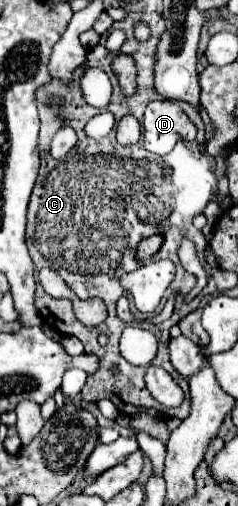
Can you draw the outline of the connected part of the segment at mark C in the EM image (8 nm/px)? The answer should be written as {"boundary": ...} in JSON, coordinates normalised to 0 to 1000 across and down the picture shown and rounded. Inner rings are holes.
{"boundary":[[[319,136],[311,152],[294,164],[252,160],[223,154],[202,168],[160,174],[151,180],[151,202],[160,208],[160,229],[168,235],[168,257],[160,265],[160,292],[168,296],[168,342],[160,342],[160,354],[151,354],[151,370],[134,377],[134,389],[126,389],[126,409],[118,409],[118,449],[109,449],[109,480],[118,480],[118,496],[126,496],[126,508],[143,516],[143,528],[151,536],[168,536],[176,528],[210,528],[210,532],[235,532],[235,540],[303,567],[303,575],[328,583],[328,587],[420,587],[445,607],[454,607],[454,630],[437,638],[420,638],[412,646],[387,646],[370,650],[361,642],[345,642],[311,619],[294,619],[294,599],[277,595],[277,615],[269,611],[235,611],[235,615],[261,615],[277,623],[218,623],[218,587],[176,571],[176,563],[151,567],[151,611],[168,615],[168,630],[210,642],[210,646],[235,646],[252,658],[303,658],[319,662],[345,678],[353,678],[353,690],[378,694],[378,698],[403,698],[420,717],[412,717],[412,733],[370,741],[370,753],[345,769],[345,789],[353,792],[420,792],[420,789],[462,789],[504,812],[521,812],[529,800],[563,800],[571,808],[613,808],[622,816],[672,824],[672,828],[714,828],[714,824],[748,824],[748,828],[782,828],[790,824],[790,812],[798,812],[798,785],[782,781],[773,796],[739,808],[706,808],[689,804],[681,796],[664,796],[613,769],[613,757],[605,757],[605,729],[613,725],[571,725],[538,713],[521,713],[521,706],[504,702],[496,694],[496,670],[513,662],[513,650],[521,650],[521,638],[504,634],[504,626],[487,623],[487,595],[521,583],[504,559],[496,559],[496,547],[513,540],[538,540],[538,536],[563,536],[563,520],[580,520],[571,512],[571,480],[588,480],[597,472],[630,468],[639,457],[655,460],[681,460],[689,464],[689,480],[681,480],[681,492],[647,504],[647,512],[723,512],[739,524],[748,524],[748,488],[765,480],[765,472],[798,472],[807,480],[849,480],[849,488],[866,484],[866,472],[849,464],[840,453],[815,449],[815,429],[832,421],[849,421],[874,405],[874,397],[899,389],[908,381],[908,354],[899,354],[899,310],[874,306],[874,298],[857,294],[866,291],[866,275],[857,275],[857,247],[824,251],[832,255],[832,267],[815,279],[773,279],[773,283],[748,283],[706,306],[672,310],[672,306],[647,306],[647,302],[622,302],[605,294],[605,279],[580,279],[571,287],[555,287],[546,294],[521,294],[487,283],[487,259],[471,259],[454,271],[420,275],[420,279],[395,279],[378,271],[353,267],[345,251],[353,243],[420,223],[412,215],[378,211],[353,192],[340,188],[340,176],[332,156],[349,148],[349,136]],[[206,188],[244,188],[261,194],[256,208],[269,219],[269,231],[244,235],[227,213],[197,200]],[[252,251],[303,251],[328,267],[328,283],[319,291],[336,294],[311,294],[294,302],[294,314],[261,314],[261,318],[235,318],[218,310],[202,310],[197,300],[210,291],[210,279],[227,271]],[[580,425],[622,425],[622,441],[588,437]],[[412,662],[445,662],[454,666],[454,682],[420,686],[412,682]]]}

